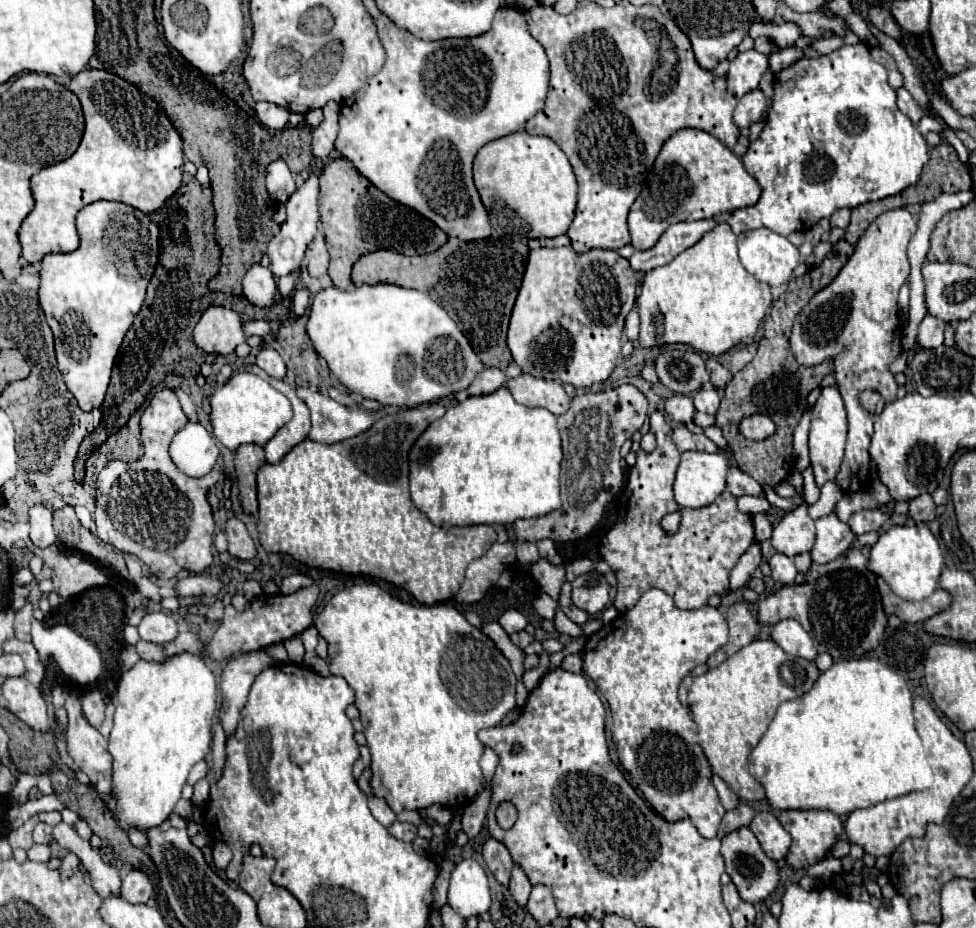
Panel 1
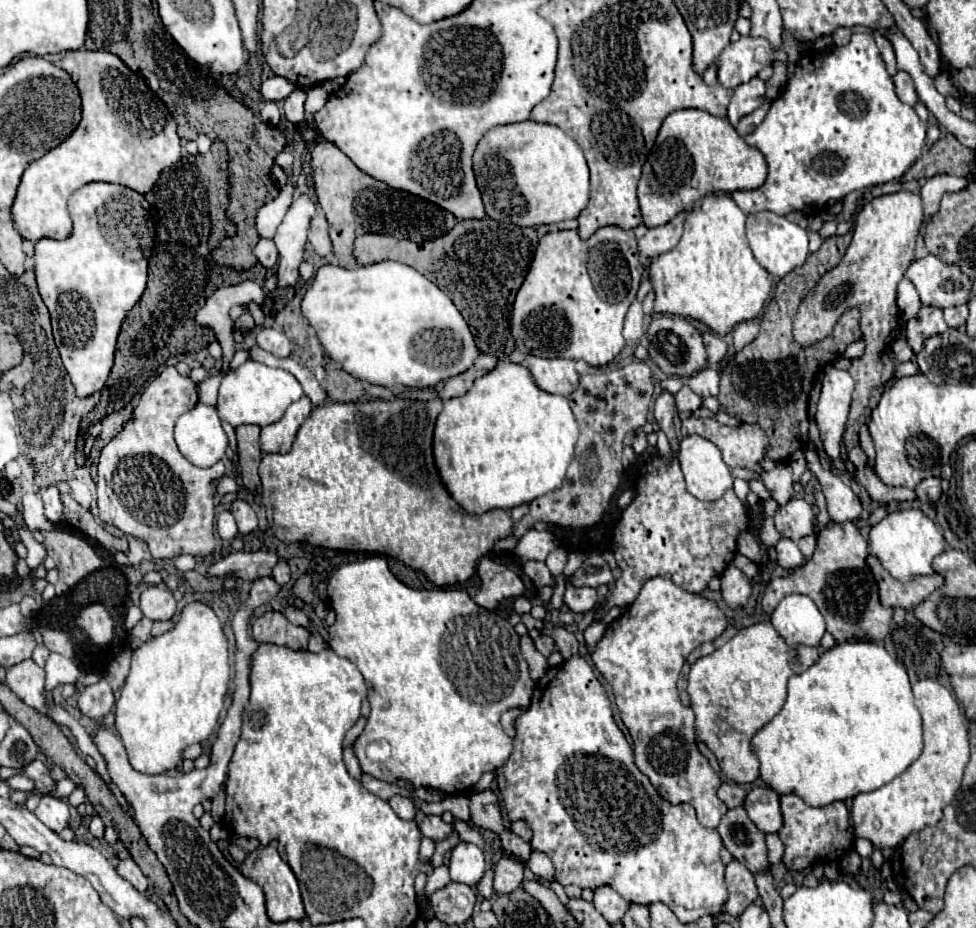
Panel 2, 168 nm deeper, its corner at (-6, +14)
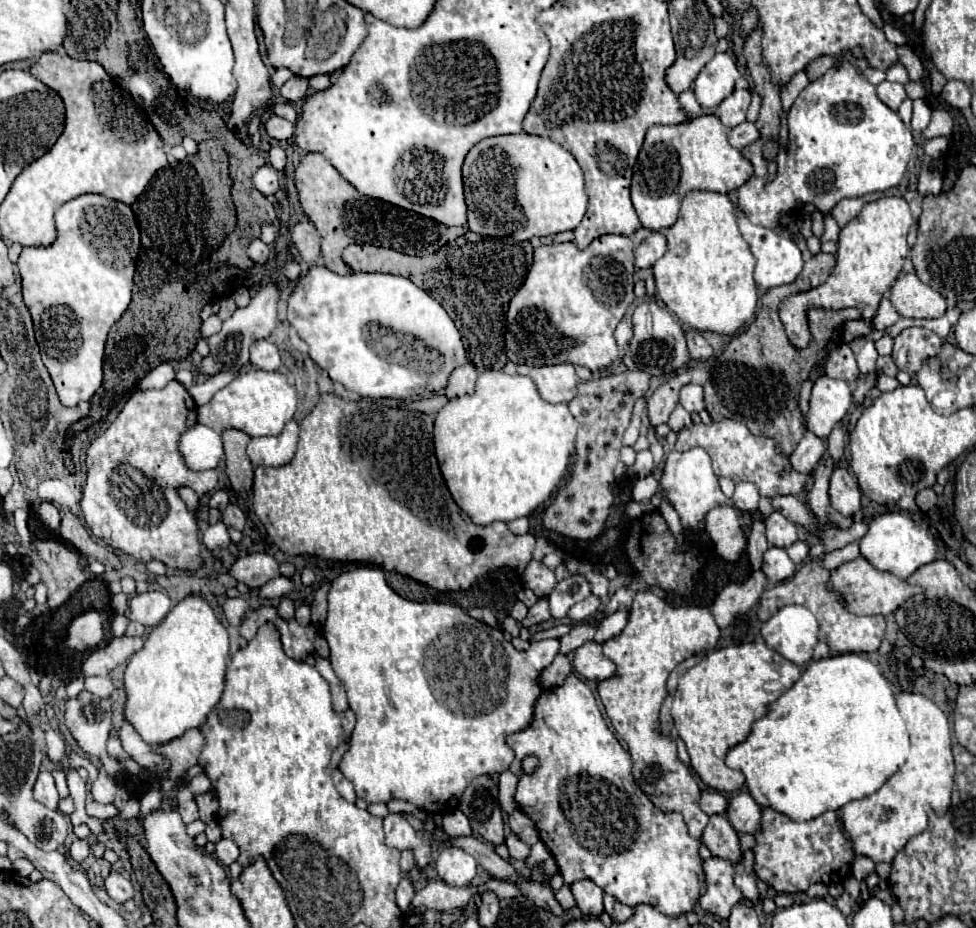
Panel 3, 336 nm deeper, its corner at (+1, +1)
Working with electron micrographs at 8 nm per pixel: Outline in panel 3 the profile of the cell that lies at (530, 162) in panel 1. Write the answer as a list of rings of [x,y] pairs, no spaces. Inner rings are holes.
[[[533,134],[491,136],[477,142],[463,164],[467,228],[481,236],[511,236],[517,242],[575,230],[585,216],[583,170],[561,144]]]

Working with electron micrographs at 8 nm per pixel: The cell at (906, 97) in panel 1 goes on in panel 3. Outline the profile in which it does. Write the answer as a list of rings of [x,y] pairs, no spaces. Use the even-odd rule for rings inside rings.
[[[887,80],[881,82],[881,84],[877,84],[877,96],[879,96],[879,100],[885,102],[891,110],[897,110],[899,104],[907,98],[903,84],[887,82]]]

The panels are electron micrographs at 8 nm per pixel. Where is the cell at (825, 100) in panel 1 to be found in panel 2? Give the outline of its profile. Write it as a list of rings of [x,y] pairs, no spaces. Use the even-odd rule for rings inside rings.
[[[852,33],[848,45],[834,47],[824,55],[802,57],[796,63],[784,93],[772,101],[764,121],[744,137],[768,163],[766,183],[756,191],[734,191],[732,199],[746,215],[758,211],[772,211],[776,215],[800,211],[808,217],[816,215],[828,203],[840,201],[852,191],[900,179],[920,157],[926,141],[926,127],[928,125],[916,115],[914,107],[896,97],[894,81],[884,67],[872,35]]]

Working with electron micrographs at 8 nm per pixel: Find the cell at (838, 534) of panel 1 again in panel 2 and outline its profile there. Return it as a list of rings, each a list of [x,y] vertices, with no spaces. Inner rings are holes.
[[[812,447],[804,449],[804,459],[808,469],[818,475],[822,493],[826,497],[826,507],[828,507],[828,515],[830,515],[830,523],[846,523],[846,521],[858,521],[860,513],[862,513],[862,505],[860,499],[852,493],[852,489],[842,483],[842,479],[838,479],[836,475],[832,475],[830,471],[822,469],[816,451],[812,451]]]

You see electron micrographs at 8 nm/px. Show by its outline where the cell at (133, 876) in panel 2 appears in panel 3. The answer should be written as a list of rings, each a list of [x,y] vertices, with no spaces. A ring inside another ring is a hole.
[[[109,872],[109,876],[103,882],[103,888],[119,904],[123,904],[129,898],[133,898],[133,886],[131,886],[131,882],[123,874],[119,874],[119,872]]]

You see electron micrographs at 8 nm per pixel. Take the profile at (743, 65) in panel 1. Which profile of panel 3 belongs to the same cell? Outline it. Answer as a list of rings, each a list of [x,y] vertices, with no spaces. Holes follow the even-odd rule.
[[[715,54],[707,66],[697,74],[693,82],[693,92],[701,108],[713,110],[719,106],[723,98],[727,98],[733,92],[735,80],[741,76],[737,62],[731,54]]]

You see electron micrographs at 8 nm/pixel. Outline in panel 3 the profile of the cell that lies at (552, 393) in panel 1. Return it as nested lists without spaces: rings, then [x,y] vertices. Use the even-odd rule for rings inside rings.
[[[569,362],[555,366],[517,366],[517,372],[535,380],[539,394],[547,402],[571,402],[577,394],[577,374],[575,366]]]

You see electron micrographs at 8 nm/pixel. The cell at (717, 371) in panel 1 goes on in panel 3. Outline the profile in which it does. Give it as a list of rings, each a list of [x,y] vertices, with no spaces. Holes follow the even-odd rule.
[[[687,328],[685,330],[685,338],[687,338],[687,348],[689,348],[691,358],[695,358],[695,360],[707,360],[713,354],[713,348],[709,346],[709,342],[697,330]]]

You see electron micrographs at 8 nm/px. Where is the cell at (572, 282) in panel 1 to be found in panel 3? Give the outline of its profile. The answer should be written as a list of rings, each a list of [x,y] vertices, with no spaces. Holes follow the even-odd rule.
[[[601,236],[593,240],[585,250],[579,250],[573,242],[551,244],[535,248],[533,266],[513,296],[507,312],[507,332],[505,332],[505,354],[515,364],[547,366],[571,362],[575,366],[585,366],[589,370],[599,370],[617,360],[617,344],[613,332],[627,312],[629,304],[635,300],[633,294],[633,248],[629,236]],[[563,334],[575,342],[563,342]]]

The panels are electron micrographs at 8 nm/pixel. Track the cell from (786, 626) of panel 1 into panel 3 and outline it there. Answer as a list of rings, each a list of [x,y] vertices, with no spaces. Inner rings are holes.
[[[783,606],[761,626],[765,644],[797,666],[811,662],[817,632],[817,618],[805,606]]]

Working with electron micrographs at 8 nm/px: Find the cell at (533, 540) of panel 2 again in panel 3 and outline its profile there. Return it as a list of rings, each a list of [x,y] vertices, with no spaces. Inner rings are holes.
[[[537,560],[529,562],[529,566],[523,572],[523,580],[535,592],[537,598],[547,598],[557,584],[555,572],[549,570],[543,562],[537,562]]]

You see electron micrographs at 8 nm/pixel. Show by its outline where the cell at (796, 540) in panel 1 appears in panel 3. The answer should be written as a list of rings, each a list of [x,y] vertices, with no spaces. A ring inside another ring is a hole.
[[[773,512],[765,520],[765,534],[769,546],[779,546],[779,548],[789,548],[793,542],[797,542],[797,526],[789,522],[781,512]]]

